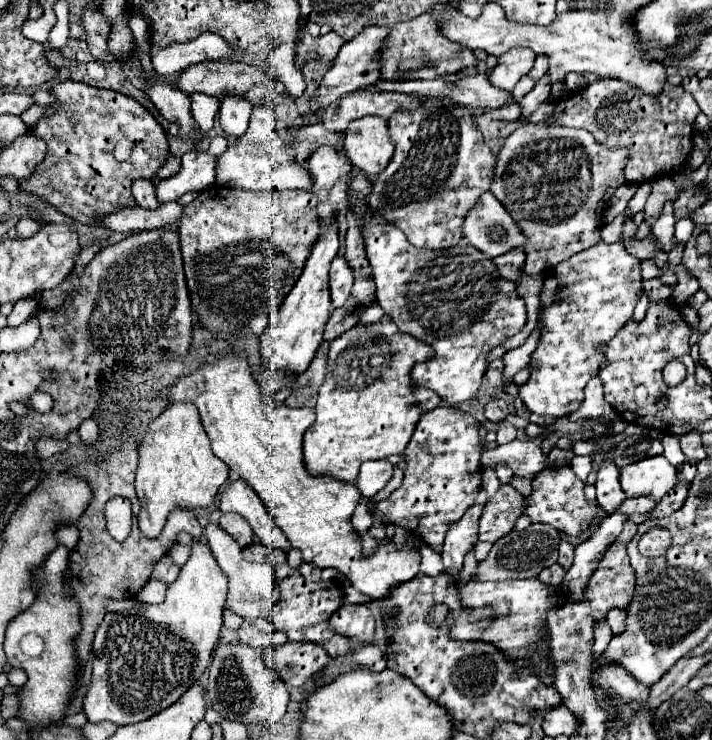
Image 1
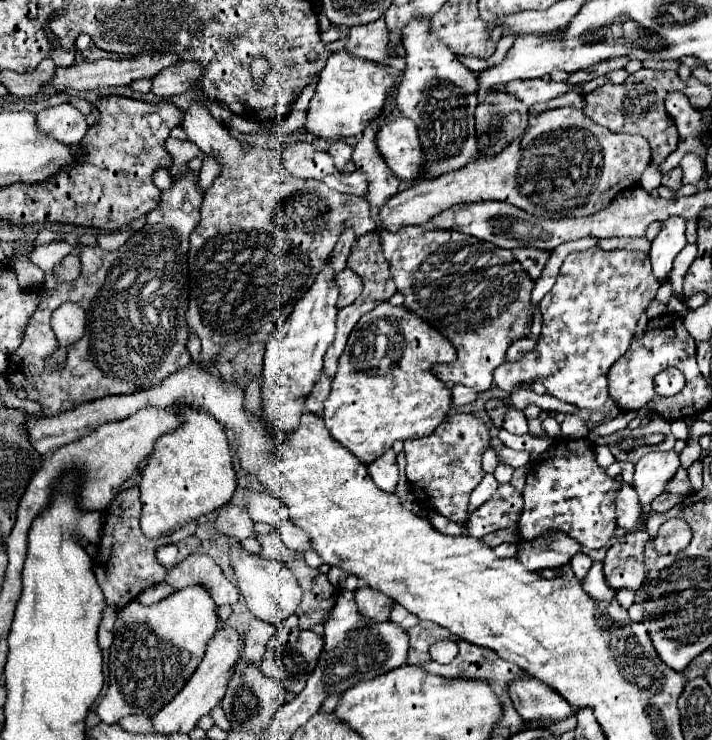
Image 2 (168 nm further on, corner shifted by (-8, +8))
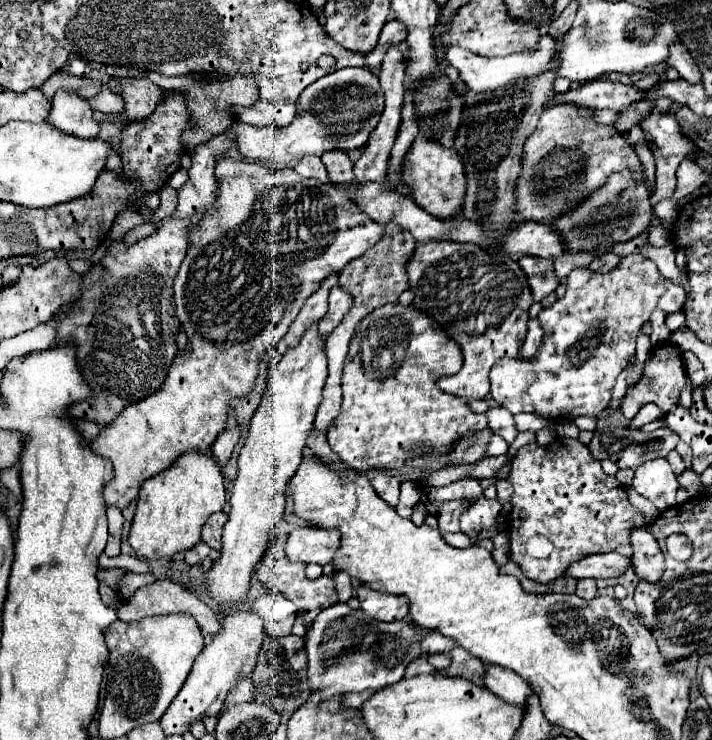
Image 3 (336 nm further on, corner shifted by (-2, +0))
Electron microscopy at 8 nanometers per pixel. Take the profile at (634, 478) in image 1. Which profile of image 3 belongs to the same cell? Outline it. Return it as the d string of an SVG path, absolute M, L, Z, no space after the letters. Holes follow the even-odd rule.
M654 459L642 463L636 469L632 487L642 497L648 497L660 511L676 505L678 481L666 459Z

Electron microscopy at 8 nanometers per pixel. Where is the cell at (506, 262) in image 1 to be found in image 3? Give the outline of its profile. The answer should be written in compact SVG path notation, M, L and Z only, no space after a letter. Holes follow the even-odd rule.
M520 257L520 267L524 269L534 301L542 301L548 293L558 287L558 277L554 275L554 261L544 261L542 257Z

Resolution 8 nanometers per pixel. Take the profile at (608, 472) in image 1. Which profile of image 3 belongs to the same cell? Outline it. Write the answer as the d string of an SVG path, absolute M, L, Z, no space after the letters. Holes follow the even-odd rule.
M640 525L640 529L632 529L630 545L632 545L630 561L636 575L648 581L658 581L660 575L664 573L664 557L646 525Z

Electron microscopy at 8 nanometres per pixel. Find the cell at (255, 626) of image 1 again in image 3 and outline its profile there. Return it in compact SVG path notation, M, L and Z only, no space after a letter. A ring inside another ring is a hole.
M244 677L244 681L236 683L226 697L226 705L244 703L244 701L254 701L254 689L252 689L252 679L250 677Z

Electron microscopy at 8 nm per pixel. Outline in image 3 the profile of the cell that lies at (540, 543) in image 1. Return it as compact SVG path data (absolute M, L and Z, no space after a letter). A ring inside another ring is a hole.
M606 553L606 555L592 555L582 557L580 561L572 563L564 575L582 579L582 577L618 577L630 565L628 557L620 557L620 553Z

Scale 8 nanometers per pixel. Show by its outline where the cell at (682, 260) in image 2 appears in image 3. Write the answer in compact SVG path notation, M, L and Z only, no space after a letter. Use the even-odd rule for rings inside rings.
M638 253L626 255L608 273L596 273L588 267L576 267L568 275L564 297L560 297L554 305L538 313L538 321L544 329L538 353L530 359L500 359L490 371L490 395L498 405L506 407L514 415L538 413L550 419L598 415L608 407L612 399L616 377L634 357L636 337L640 335L640 327L648 321L650 313L656 307L664 309L666 313L682 311L684 301L686 301L686 289L662 277L656 265Z

